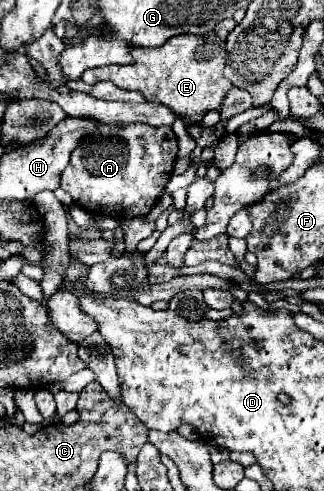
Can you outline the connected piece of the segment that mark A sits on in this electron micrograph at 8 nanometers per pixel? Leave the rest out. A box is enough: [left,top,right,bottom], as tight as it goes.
[62,123,178,215]

